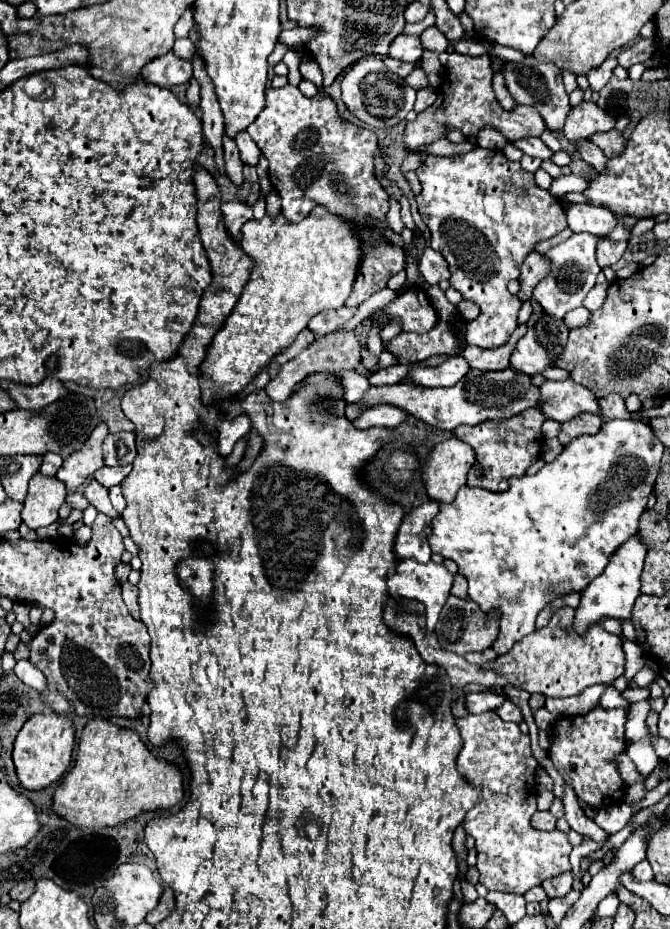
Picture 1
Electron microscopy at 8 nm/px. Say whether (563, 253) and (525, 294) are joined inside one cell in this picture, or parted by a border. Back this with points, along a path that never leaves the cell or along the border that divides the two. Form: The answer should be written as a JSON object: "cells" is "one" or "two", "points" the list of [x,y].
{"cells":"two","points":[[533,299],[534,288],[549,274],[550,261],[548,257],[545,257],[545,253]]}

